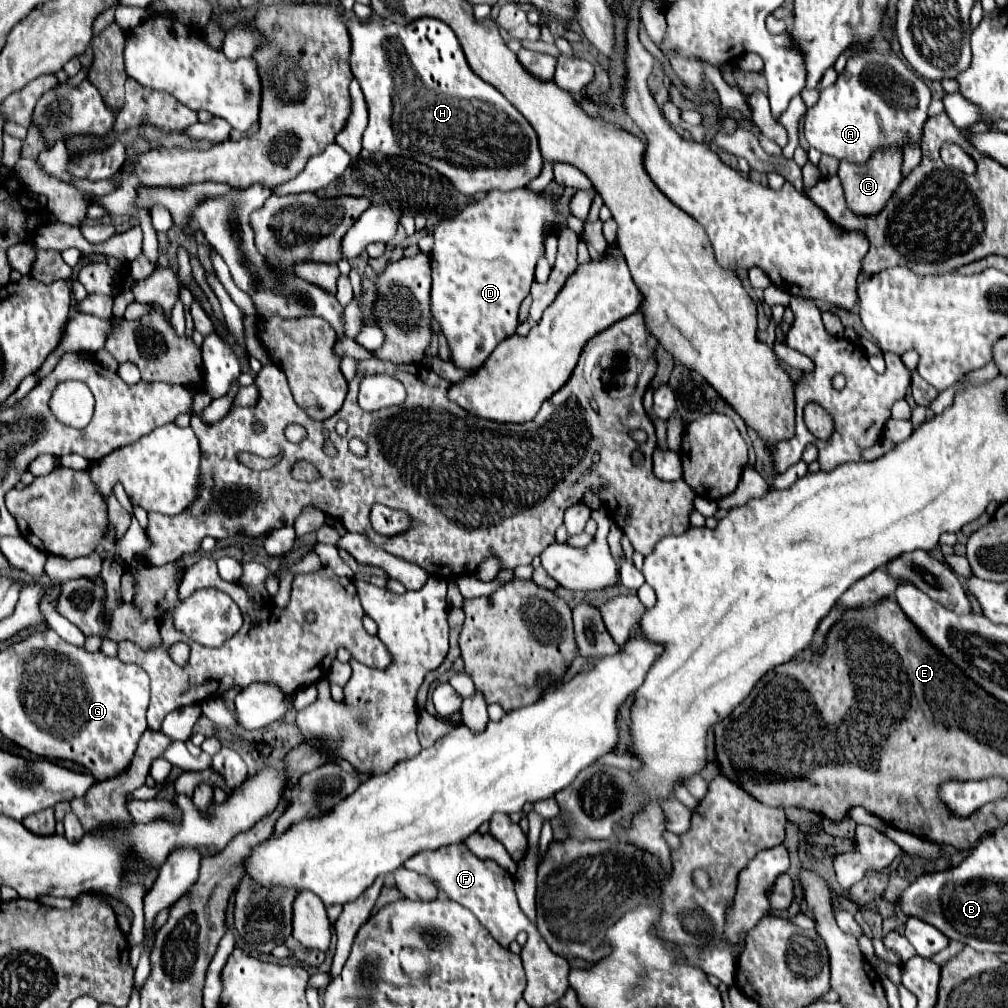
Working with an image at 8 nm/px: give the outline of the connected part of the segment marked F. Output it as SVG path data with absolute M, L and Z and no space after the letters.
M465 843L417 853L417 857L411 857L407 861L407 869L425 877L433 877L433 881L439 885L439 891L443 891L451 901L469 909L491 933L491 937L503 947L509 947L519 931L527 931L531 927L531 921L519 909L513 889L513 877L493 859L475 857Z

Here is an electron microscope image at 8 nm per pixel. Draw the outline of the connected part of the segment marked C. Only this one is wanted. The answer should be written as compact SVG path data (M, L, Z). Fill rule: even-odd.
M897 147L875 151L871 155L871 159L865 161L863 165L841 161L837 175L839 175L841 183L843 183L845 199L847 199L849 209L853 213L857 213L857 215L873 215L873 213L879 213L885 207L885 201L889 201L889 197L897 189L899 181L903 179L903 175L901 175L901 163L903 163L903 153Z

